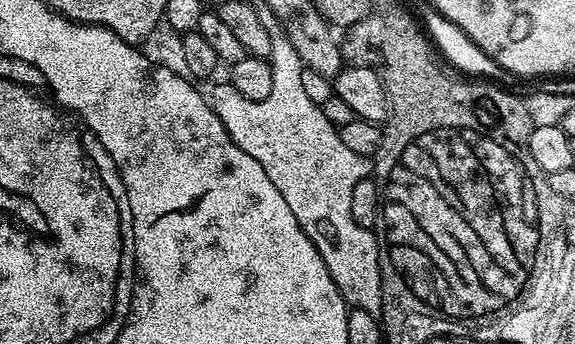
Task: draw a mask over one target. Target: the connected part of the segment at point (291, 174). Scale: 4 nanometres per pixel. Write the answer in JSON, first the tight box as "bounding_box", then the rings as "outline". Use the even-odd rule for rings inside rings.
{"bounding_box":[211,76,381,311],"outline":[[[281,76],[275,77],[275,88],[271,88],[267,100],[247,100],[228,80],[221,80],[213,98],[211,94],[211,105],[231,140],[251,160],[263,164],[263,172],[271,176],[271,184],[279,188],[287,208],[295,212],[295,220],[323,256],[346,303],[376,311],[381,305],[379,238],[351,216],[351,192],[355,192],[359,180],[370,177],[370,159],[347,148],[342,131],[329,123],[320,106],[307,100],[300,77],[293,76],[286,82]]]}

